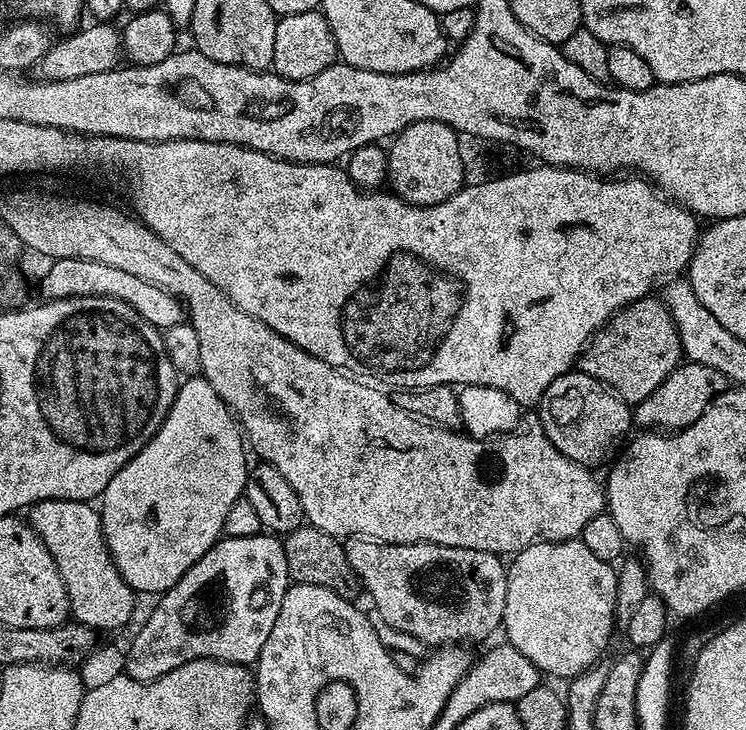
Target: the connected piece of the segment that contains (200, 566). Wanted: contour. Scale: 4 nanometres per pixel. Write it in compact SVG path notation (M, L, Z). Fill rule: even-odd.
M261 534L250 538L230 538L224 536L216 541L216 545L168 592L159 597L160 600L152 608L152 613L144 620L144 625L136 632L136 637L126 645L124 652L123 675L143 684L154 682L179 664L195 660L217 660L227 664L255 665L262 654L262 646L266 646L266 638L270 638L270 629L278 618L278 610L282 610L282 598L288 592L290 581L286 570L286 554L283 543L275 535Z

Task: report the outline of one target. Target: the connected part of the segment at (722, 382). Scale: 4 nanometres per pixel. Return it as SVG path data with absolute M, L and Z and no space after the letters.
M681 362L668 375L666 382L650 394L641 404L635 405L634 420L644 430L679 430L698 422L702 414L712 405L712 400L729 387L730 382L711 366L698 366L691 362Z

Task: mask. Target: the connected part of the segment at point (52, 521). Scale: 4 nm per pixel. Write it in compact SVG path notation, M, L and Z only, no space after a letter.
M39 500L27 509L26 519L62 574L71 619L93 630L122 627L131 618L138 596L118 574L108 553L99 511L86 500Z

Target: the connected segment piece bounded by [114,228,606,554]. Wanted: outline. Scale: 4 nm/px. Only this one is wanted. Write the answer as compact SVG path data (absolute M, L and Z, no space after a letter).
M148 228L148 238L146 236L138 238L134 232L134 240L130 238L124 244L124 248L114 248L114 266L118 266L118 270L126 270L126 274L134 274L134 278L142 278L142 282L158 286L163 292L168 292L182 302L186 309L187 323L192 323L192 332L196 335L196 352L200 355L199 371L231 408L232 415L236 417L246 437L247 447L253 453L256 451L260 455L257 457L263 463L272 464L274 470L278 470L278 474L282 474L282 478L286 478L290 486L294 486L294 494L298 494L298 502L302 502L304 519L311 527L337 538L367 538L378 540L382 544L437 544L497 554L505 554L504 552L515 554L521 552L523 548L529 548L531 544L556 544L560 540L575 540L586 526L586 522L590 522L590 518L605 511L605 485L601 481L599 484L592 477L591 467L566 458L550 442L550 438L546 438L546 430L540 421L539 411L525 411L521 415L520 423L512 432L495 435L491 439L476 439L460 430L437 427L394 406L389 393L383 387L373 386L363 379L314 358L309 352L303 352L294 342L287 340L285 336L270 330L270 326L266 326L258 318L234 306L234 302L230 302L230 298L226 298L226 294L222 294L222 290L214 286L214 282L202 278L202 274L198 274L198 270L194 270L190 262L186 262L179 254L174 254L174 250L170 250L170 246L166 246L166 242L158 238L158 234L154 234L154 230Z

